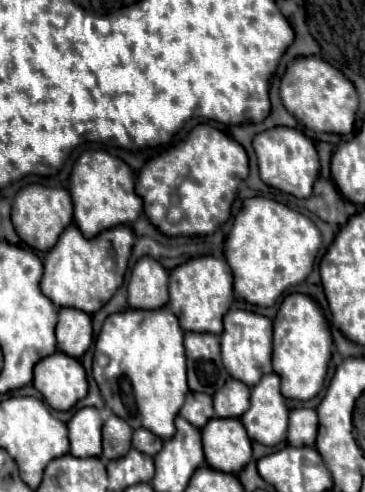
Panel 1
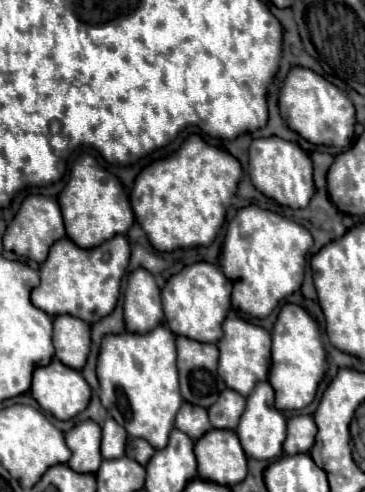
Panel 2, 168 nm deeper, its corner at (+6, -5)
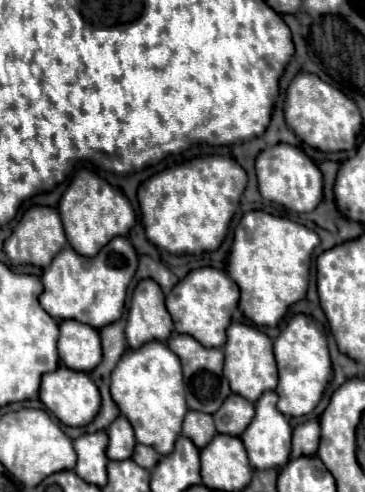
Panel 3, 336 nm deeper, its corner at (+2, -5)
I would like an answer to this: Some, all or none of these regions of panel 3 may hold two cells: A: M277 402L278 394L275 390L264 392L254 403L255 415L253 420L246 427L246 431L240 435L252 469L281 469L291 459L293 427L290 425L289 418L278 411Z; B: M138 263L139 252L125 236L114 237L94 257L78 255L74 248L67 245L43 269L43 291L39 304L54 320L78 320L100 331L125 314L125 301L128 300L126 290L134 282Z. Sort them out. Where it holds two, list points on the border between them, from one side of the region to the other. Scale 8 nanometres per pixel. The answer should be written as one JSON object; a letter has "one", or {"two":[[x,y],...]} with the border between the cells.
{"A":"one","B":"one"}

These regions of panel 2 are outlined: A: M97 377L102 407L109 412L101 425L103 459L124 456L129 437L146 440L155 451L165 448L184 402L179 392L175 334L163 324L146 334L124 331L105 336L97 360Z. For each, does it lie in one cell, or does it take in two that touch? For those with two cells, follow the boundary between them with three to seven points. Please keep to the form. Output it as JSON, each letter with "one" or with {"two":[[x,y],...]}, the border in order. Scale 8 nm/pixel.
{"A":{"two":[[108,415],[111,415],[129,436]]}}

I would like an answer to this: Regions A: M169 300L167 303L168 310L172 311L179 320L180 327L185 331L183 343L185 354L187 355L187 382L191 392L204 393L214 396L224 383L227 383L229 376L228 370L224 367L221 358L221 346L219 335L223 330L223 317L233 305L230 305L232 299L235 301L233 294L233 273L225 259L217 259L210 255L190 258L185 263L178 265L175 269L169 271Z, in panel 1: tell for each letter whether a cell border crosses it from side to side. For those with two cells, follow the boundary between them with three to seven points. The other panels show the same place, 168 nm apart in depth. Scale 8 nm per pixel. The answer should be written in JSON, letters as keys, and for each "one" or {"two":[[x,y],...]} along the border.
{"A":{"two":[[185,332],[213,332],[218,336]]}}

